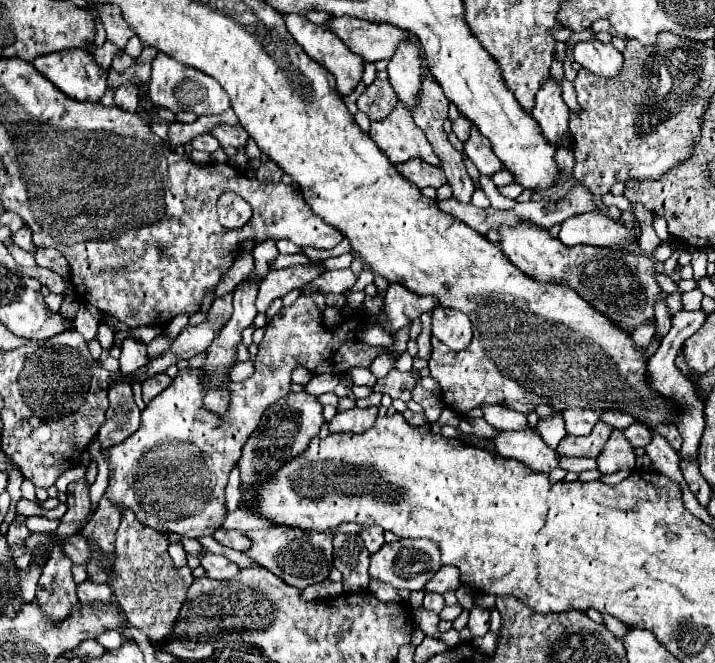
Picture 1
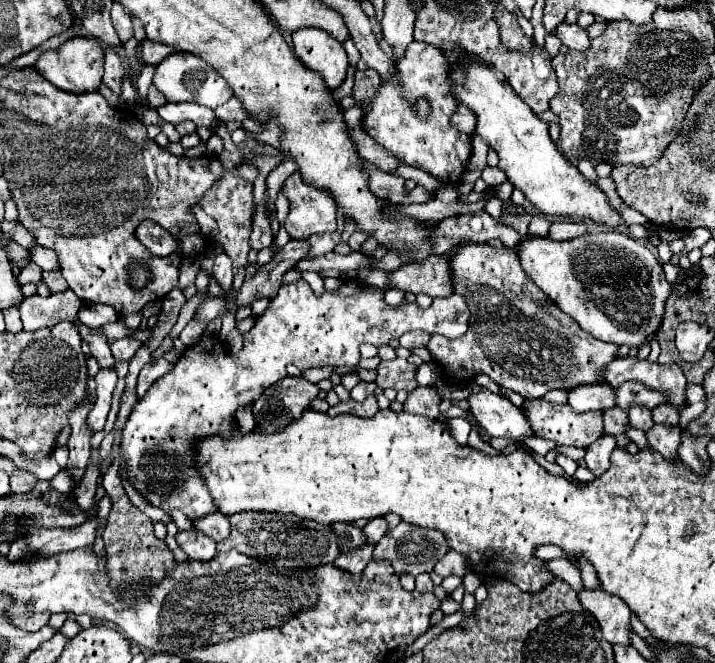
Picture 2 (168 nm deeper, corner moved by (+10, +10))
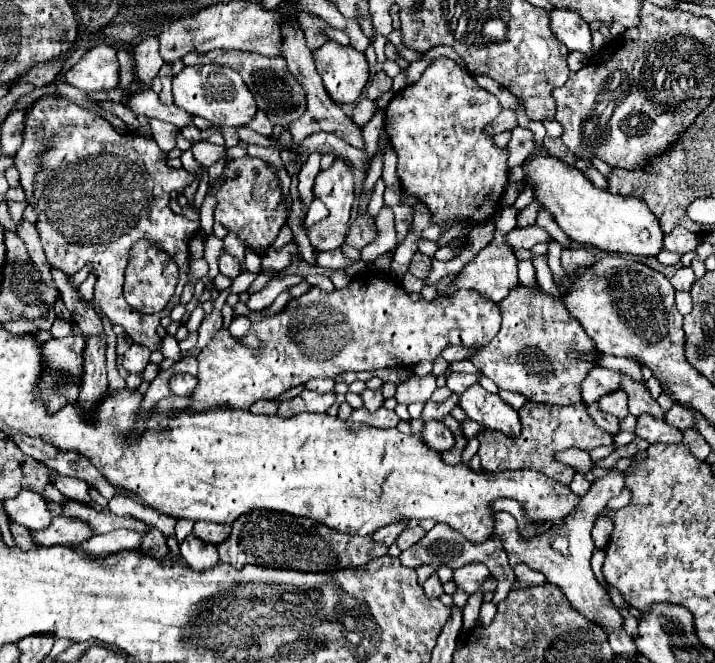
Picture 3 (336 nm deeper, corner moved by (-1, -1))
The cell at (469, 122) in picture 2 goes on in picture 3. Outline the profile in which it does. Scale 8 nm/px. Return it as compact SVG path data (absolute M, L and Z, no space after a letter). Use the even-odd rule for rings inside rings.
M502 109L502 113L492 121L492 123L488 123L488 127L484 127L484 131L490 135L490 137L494 137L496 133L502 133L502 131L512 131L514 127L516 127L518 123L516 123L516 113L512 111L512 109Z

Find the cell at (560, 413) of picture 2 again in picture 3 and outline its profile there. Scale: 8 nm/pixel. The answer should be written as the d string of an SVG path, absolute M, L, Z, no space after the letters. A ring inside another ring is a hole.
M528 401L520 411L520 421L522 421L522 435L516 439L510 439L498 431L486 429L478 435L480 449L478 457L482 461L482 467L486 471L504 471L504 469L540 469L544 475L562 483L569 485L575 475L573 468L556 468L554 466L554 451L562 451L568 447L578 447L584 451L590 451L600 445L610 445L614 437L606 433L604 429L596 427L592 423L592 417L588 415L588 409L578 403L578 405L566 405L566 407L542 407L538 403Z

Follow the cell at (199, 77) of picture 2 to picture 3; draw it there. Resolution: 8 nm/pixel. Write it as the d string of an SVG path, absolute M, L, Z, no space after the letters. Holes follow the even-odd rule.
M218 65L184 67L172 79L172 95L178 107L188 111L190 115L204 117L216 125L242 127L256 113L256 101L252 99L244 79L230 67L218 67Z

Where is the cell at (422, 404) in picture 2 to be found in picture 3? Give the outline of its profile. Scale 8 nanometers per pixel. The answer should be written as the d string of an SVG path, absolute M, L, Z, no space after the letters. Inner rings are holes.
M428 421L424 423L424 429L422 429L422 439L428 447L432 447L434 451L448 451L454 447L454 437L452 433L448 431L448 427L442 423L442 421Z

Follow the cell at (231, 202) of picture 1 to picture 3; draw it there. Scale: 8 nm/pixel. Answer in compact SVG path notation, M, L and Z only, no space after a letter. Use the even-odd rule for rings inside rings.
M256 157L234 159L226 165L226 181L216 195L214 221L222 223L228 231L236 233L238 239L258 255L262 255L276 239L280 227L286 223L288 211L282 203L282 191L274 175L274 167Z

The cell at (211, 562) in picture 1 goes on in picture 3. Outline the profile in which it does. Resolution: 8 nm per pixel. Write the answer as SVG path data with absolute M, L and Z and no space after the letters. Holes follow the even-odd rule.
M192 533L180 543L180 553L196 571L208 571L208 567L214 567L220 561L220 557L216 555L216 547L212 543L200 541Z

